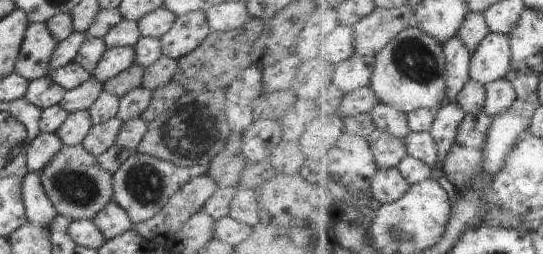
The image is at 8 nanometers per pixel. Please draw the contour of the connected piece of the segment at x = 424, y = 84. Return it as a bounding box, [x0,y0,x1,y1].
[372,25,447,114]

